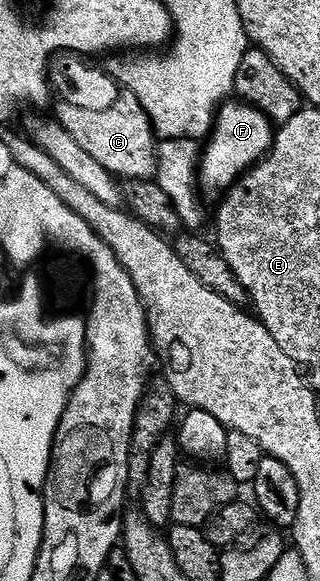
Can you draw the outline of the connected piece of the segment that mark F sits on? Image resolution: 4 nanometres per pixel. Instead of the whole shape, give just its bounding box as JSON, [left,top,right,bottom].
[202,101,274,189]

